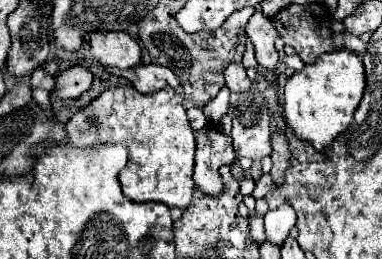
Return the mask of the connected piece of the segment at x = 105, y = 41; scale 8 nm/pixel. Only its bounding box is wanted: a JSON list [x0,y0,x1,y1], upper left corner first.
[90,32,142,68]

